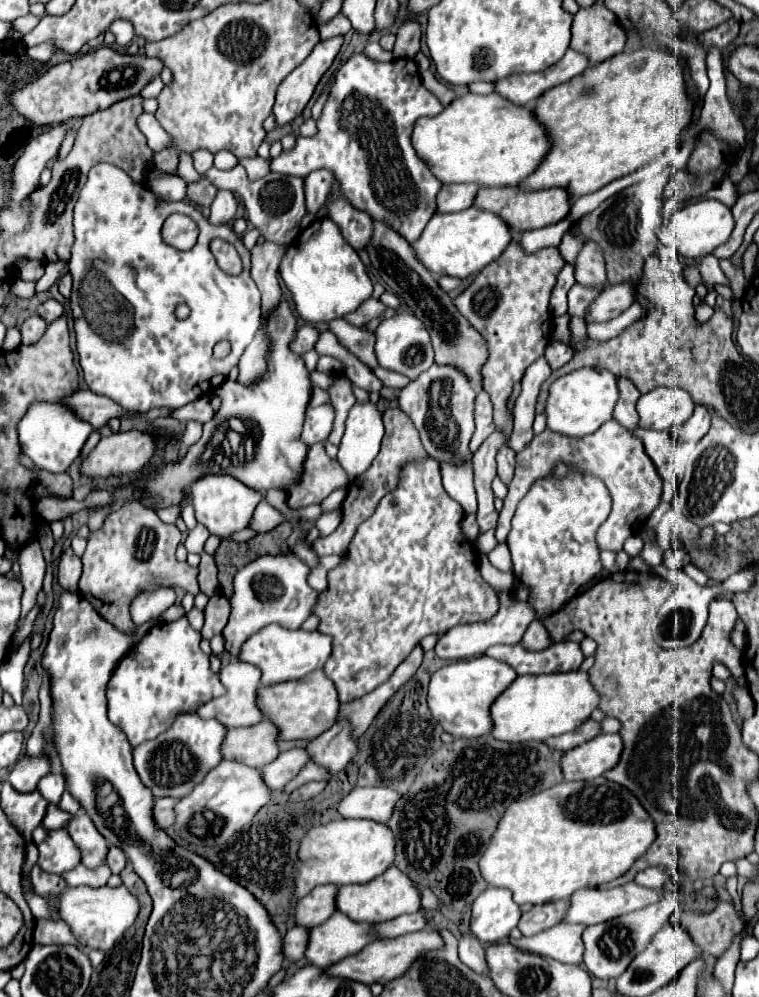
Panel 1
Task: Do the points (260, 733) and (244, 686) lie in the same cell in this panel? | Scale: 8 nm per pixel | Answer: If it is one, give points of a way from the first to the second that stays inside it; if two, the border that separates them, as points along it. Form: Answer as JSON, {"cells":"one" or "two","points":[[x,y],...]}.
{"cells":"two","points":[[228,729],[243,726],[254,726],[255,724],[258,724],[259,722],[262,722],[266,719]]}

